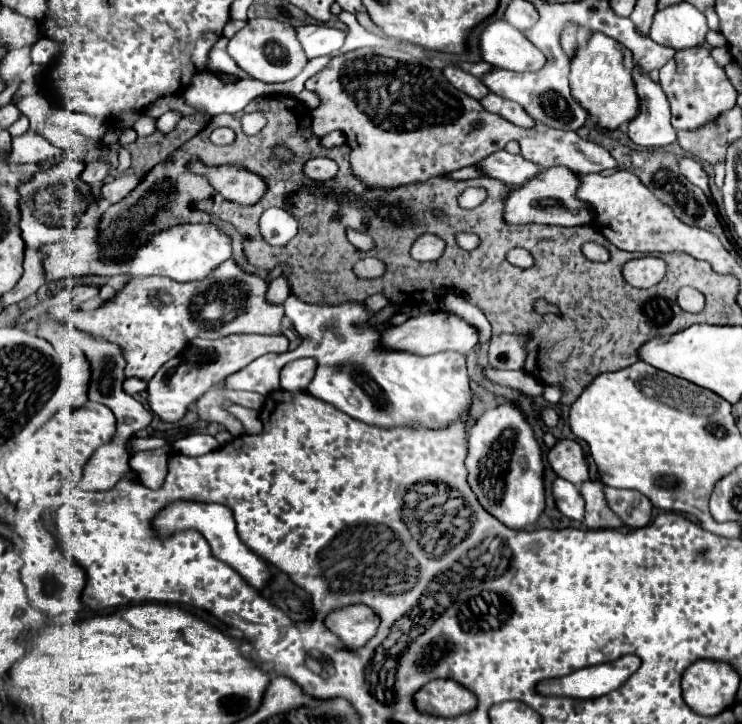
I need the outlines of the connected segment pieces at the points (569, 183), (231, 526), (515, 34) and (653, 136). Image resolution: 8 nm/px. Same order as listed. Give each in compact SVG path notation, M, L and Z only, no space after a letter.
M556 166L556 168L544 168L528 182L514 186L504 202L504 222L506 224L554 224L554 226L584 226L594 220L594 212L588 204L576 200L576 186L578 178L572 170Z
M178 502L178 504L172 504L172 506L168 506L166 510L162 510L156 516L154 528L160 532L160 536L168 536L168 534L172 534L176 530L188 530L188 528L200 530L202 536L208 540L208 544L212 548L212 554L218 560L222 560L228 566L232 566L252 588L262 590L272 580L272 572L270 572L268 562L260 560L252 550L248 550L240 542L240 538L236 534L236 524L234 524L232 512L226 506L222 506L222 504L196 504L196 502Z
M504 20L492 22L480 36L484 62L512 72L538 72L546 66L546 56L520 30Z
M634 70L636 94L640 98L640 114L628 124L628 136L642 148L664 148L676 142L676 130L670 124L670 106L666 94L650 76Z

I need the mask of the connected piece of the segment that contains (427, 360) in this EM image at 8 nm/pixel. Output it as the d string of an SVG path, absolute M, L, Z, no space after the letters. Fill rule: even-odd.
M288 296L284 302L286 318L292 320L292 324L298 324L298 334L302 338L302 344L286 354L268 354L260 360L254 360L246 370L240 370L234 376L226 378L226 386L232 390L254 390L264 396L278 390L280 382L280 370L302 356L312 356L318 362L315 377L309 384L307 391L318 399L328 402L342 410L344 414L368 422L378 428L398 428L398 426L410 426L410 428L430 428L430 430L442 430L444 426L450 426L456 422L472 404L472 388L466 374L466 356L458 352L440 352L436 356L414 356L414 354L394 354L394 352L382 352L378 346L380 332L368 324L368 318L372 316L366 312L362 304L344 304L344 306L318 306L318 304L304 304L298 298Z

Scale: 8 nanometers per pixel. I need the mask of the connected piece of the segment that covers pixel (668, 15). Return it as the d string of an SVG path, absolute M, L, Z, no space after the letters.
M680 2L678 6L662 10L654 16L650 38L662 46L680 52L702 46L702 42L706 42L708 30L710 28L704 14L696 6Z

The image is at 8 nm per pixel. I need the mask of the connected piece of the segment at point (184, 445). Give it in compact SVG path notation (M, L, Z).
M190 434L184 436L180 440L176 440L174 444L178 454L186 454L186 456L202 456L208 454L212 450L218 448L218 440L210 434Z

